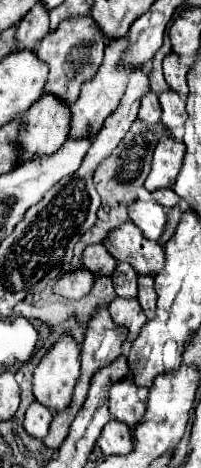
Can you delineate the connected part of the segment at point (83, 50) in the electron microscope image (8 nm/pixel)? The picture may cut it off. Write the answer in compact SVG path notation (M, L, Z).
M89 16L63 20L63 24L59 24L55 32L49 32L35 48L37 58L49 64L49 78L45 82L43 92L53 94L65 106L75 104L75 100L79 98L81 86L87 80L93 80L95 72L99 70L99 64L103 60L103 50L105 50L105 38L101 36L99 28L95 28L95 22Z

